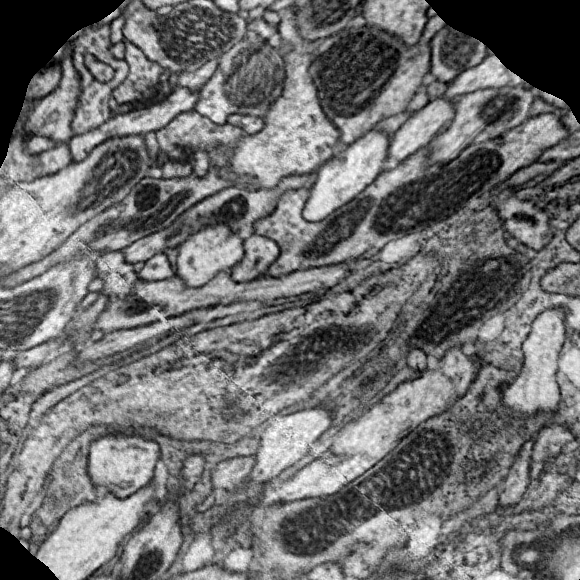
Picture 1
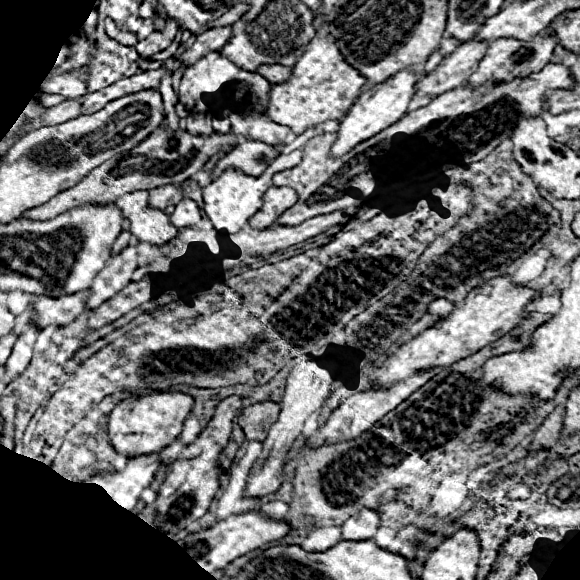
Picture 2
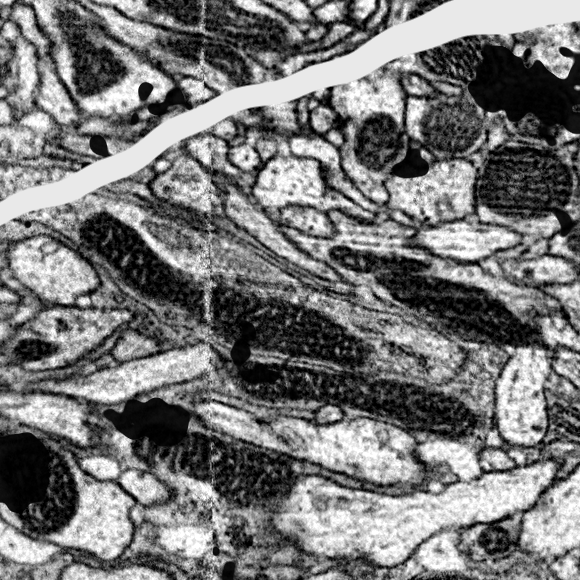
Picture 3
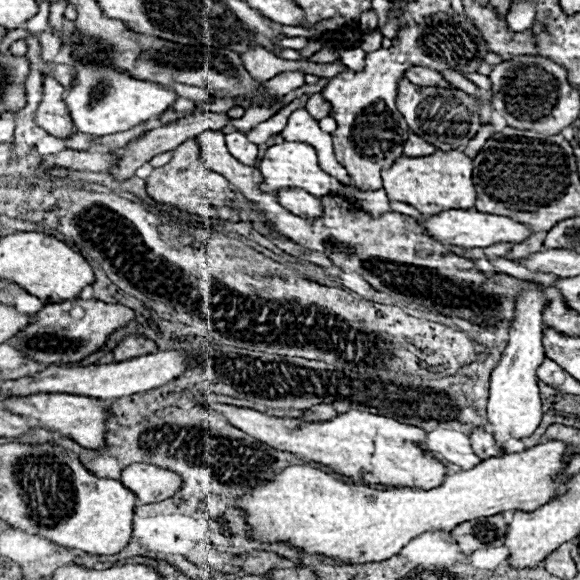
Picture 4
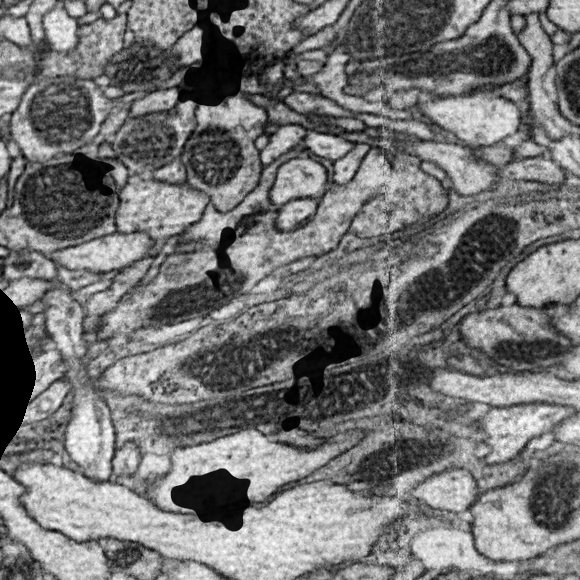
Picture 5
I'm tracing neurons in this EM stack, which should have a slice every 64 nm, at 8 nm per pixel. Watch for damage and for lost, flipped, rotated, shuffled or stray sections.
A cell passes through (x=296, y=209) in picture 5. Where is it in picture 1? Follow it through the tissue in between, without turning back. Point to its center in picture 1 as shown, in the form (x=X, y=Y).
(x=260, y=251)

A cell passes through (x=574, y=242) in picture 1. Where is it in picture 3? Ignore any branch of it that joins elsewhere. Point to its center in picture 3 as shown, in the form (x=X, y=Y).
(x=572, y=454)

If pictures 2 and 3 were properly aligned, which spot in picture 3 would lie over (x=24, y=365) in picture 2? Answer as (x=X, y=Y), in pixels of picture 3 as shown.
(x=13, y=116)

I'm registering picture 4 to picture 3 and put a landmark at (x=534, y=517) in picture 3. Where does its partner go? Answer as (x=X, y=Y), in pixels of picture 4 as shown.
(x=530, y=507)

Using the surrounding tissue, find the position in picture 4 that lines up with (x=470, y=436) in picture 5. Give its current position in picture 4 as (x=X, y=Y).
(x=133, y=427)

